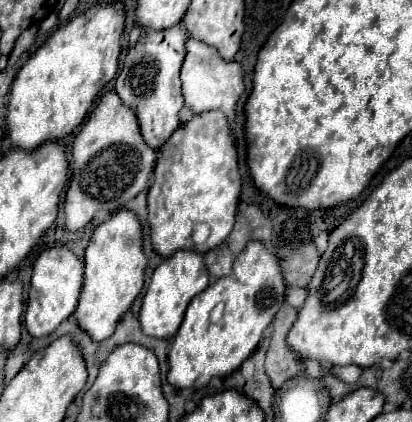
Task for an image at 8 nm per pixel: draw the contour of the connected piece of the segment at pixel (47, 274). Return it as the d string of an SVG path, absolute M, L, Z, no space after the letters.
M52 247L38 255L34 263L34 273L28 291L28 307L24 315L24 325L32 337L50 335L64 319L68 319L78 303L82 289L82 261L68 247Z

